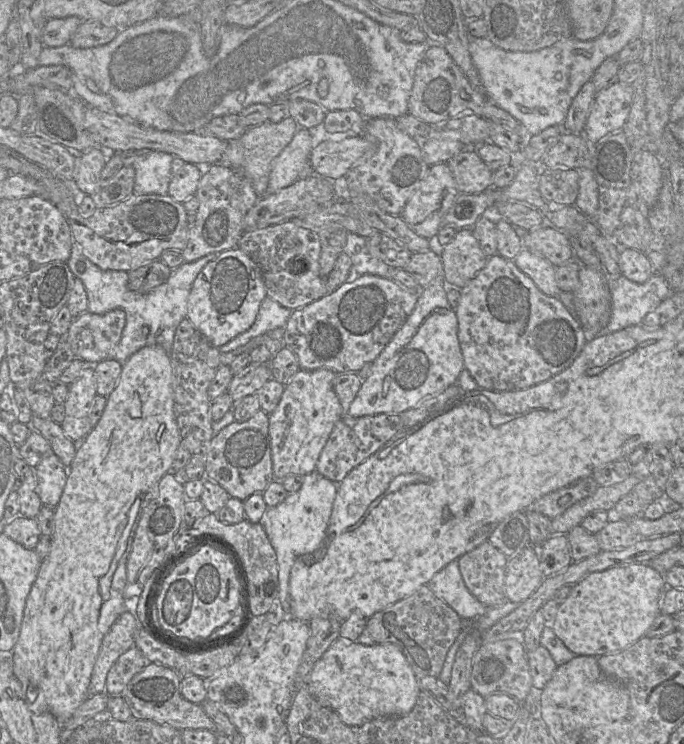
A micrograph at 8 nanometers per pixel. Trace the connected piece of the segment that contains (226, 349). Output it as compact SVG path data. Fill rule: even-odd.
M267 296L252 326L218 348L221 364L230 365L236 356L264 344L266 339L282 341L284 327L292 312Z

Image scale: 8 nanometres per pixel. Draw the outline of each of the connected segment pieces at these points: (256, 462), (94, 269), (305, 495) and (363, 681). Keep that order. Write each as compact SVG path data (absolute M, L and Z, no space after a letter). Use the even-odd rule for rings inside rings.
M258 410L244 422L234 421L210 441L205 459L205 474L216 481L232 498L245 501L255 493L262 493L275 479L271 455L269 414Z
M74 241L71 245L71 255L66 262L86 289L88 297L87 311L93 314L105 314L114 309L123 309L126 313L126 324L118 345L113 349L113 358L124 362L132 354L145 346L159 345L170 353L174 334L178 325L187 317L187 303L193 283L201 270L214 261L221 252L210 253L196 261L185 262L172 269L168 280L146 294L135 293L128 289L128 272L102 270L92 263L82 252L82 247ZM148 327L149 334L142 336L140 328Z
M316 470L306 474L300 490L289 493L280 504L268 507L260 521L277 555L279 599L286 618L292 617L289 588L292 566L300 556L318 549L324 540L338 484Z
M339 637L314 665L307 688L321 704L338 714L349 726L360 726L382 717L403 717L414 708L420 693L419 680L399 646L392 643L365 646L358 641Z

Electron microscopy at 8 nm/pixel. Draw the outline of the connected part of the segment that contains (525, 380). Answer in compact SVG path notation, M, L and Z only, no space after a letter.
M499 254L490 256L485 267L461 289L460 302L455 312L458 319L458 339L464 358L464 366L477 384L487 390L524 389L544 382L569 367L589 340L589 335L583 329L575 314L570 312L558 297L551 297L542 293L533 280L523 273L513 260L506 259Z

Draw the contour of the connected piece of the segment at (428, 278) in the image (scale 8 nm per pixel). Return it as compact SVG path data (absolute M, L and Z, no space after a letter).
M432 250L415 252L404 268L417 281L419 288L425 288L431 282L444 280L444 270L440 255Z

